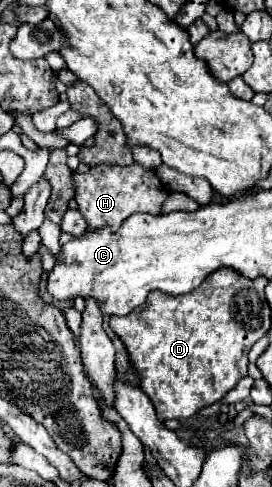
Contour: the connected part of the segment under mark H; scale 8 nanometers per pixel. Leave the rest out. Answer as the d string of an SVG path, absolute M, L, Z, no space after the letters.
M102 163L96 167L90 167L88 173L74 173L74 183L76 183L76 203L78 211L84 215L88 223L88 231L96 231L102 227L110 227L112 233L120 229L124 219L128 219L132 213L144 211L152 215L162 213L162 203L170 195L168 187L158 179L156 171L146 169L138 163L132 165L110 165Z

